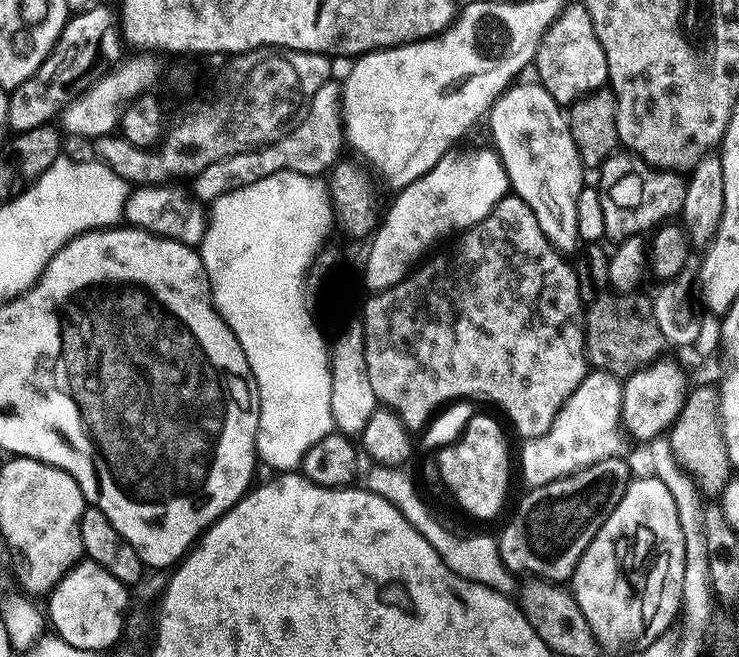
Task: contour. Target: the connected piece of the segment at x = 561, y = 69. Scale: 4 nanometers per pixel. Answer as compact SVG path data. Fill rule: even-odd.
M565 3L561 7L538 46L535 68L535 79L546 90L546 94L550 94L550 98L554 98L554 102L561 106L571 106L575 100L581 100L608 84L606 54L602 50L602 42L598 42L598 34L594 34L594 22L590 22L590 14L583 3Z

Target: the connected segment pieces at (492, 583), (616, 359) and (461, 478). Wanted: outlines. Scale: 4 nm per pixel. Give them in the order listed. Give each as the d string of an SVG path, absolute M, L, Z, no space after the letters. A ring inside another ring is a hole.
M372 466L368 472L368 484L366 488L371 495L386 498L388 504L393 504L396 510L402 514L402 518L406 522L410 522L410 526L414 530L418 530L418 534L422 538L426 538L426 542L430 546L434 546L437 560L444 563L445 568L454 576L466 578L470 584L480 584L485 590L494 592L511 593L517 587L517 577L502 562L502 554L500 553L500 545L497 537L493 536L459 536L456 532L451 532L444 524L439 524L432 517L430 509L424 505L424 500L420 497L420 492L416 489L416 484L407 476L403 467L386 468Z
M639 291L601 294L593 304L587 305L584 322L584 347L593 369L617 374L637 372L652 363L665 350L667 340L655 318L653 297L640 296Z
M475 414L456 441L435 453L441 482L452 491L453 498L470 515L480 520L488 520L499 514L508 496L508 475L514 472L513 461L512 464L508 461L505 425L501 424L492 416Z

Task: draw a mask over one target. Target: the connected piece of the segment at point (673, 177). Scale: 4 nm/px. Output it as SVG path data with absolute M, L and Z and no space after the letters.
M624 150L609 156L600 165L598 175L602 214L606 218L604 234L609 241L621 242L631 236L651 233L671 221L671 216L679 217L686 202L686 180L681 173L651 168L639 156Z

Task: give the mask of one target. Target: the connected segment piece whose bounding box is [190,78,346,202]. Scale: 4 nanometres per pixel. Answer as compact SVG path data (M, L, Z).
M330 78L316 91L308 112L295 130L287 132L278 142L266 144L252 152L234 154L230 158L222 158L222 162L214 162L214 166L206 166L206 170L191 177L190 192L201 202L211 202L230 190L250 186L250 182L258 182L258 178L266 178L270 174L297 172L319 177L341 159L340 151L343 148L346 148L346 135L342 115L342 88L337 81L335 84L335 79Z

